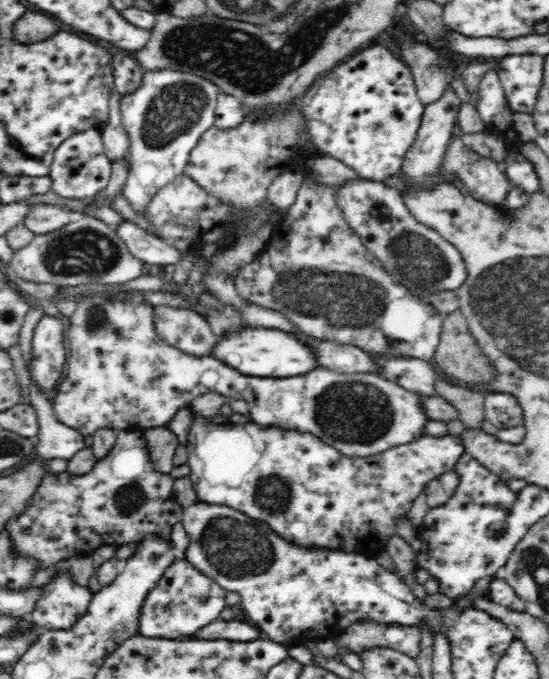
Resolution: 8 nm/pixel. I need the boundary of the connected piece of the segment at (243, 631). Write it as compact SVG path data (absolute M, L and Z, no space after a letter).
M230 619L229 621L214 621L207 624L195 635L189 638L205 638L206 640L226 639L231 641L251 641L258 639L260 629L247 621Z

